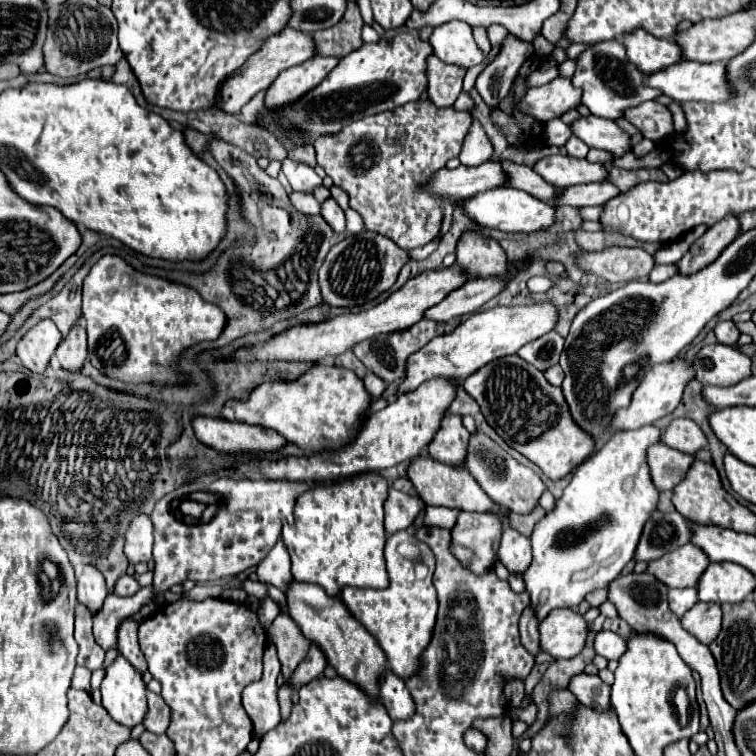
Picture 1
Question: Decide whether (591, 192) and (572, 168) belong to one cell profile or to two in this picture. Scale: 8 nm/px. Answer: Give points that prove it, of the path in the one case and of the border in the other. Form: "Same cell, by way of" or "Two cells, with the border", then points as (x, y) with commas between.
Two cells, with the border (562, 190), (565, 190), (567, 187), (573, 185), (601, 182), (607, 180)

